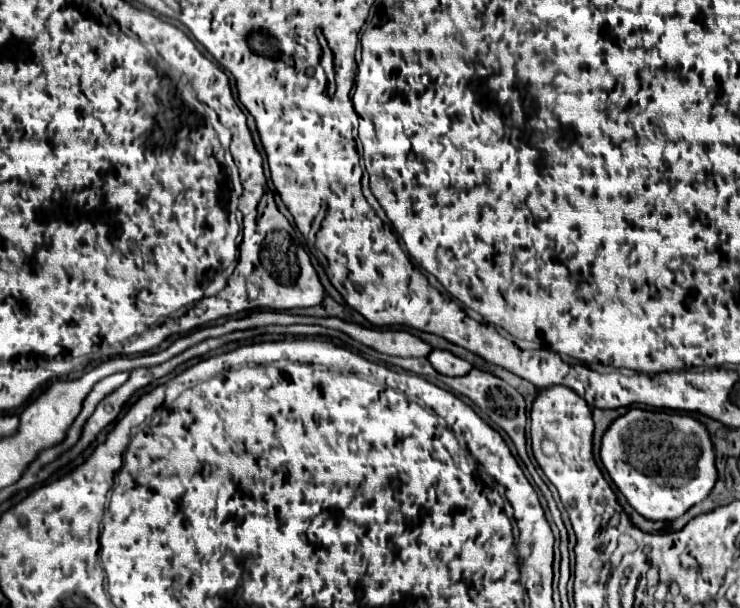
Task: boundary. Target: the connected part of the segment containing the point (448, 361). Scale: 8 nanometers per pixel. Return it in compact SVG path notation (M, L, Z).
M434 349L432 355L428 355L428 361L432 363L432 367L438 373L448 375L448 377L460 377L472 369L472 365L468 361L452 355L450 351L444 351L444 349Z

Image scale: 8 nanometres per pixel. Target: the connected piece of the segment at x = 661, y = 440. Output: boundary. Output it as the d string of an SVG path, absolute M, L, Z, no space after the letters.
M632 407L604 431L600 459L630 507L650 521L674 521L704 501L716 479L716 453L708 427L692 415Z

